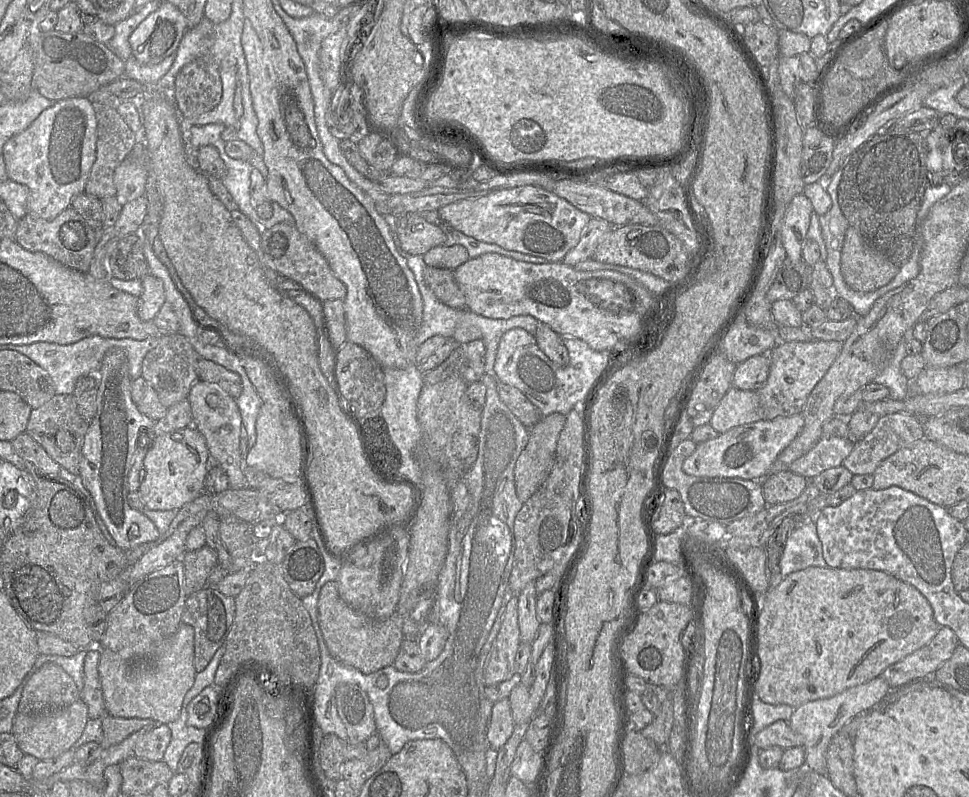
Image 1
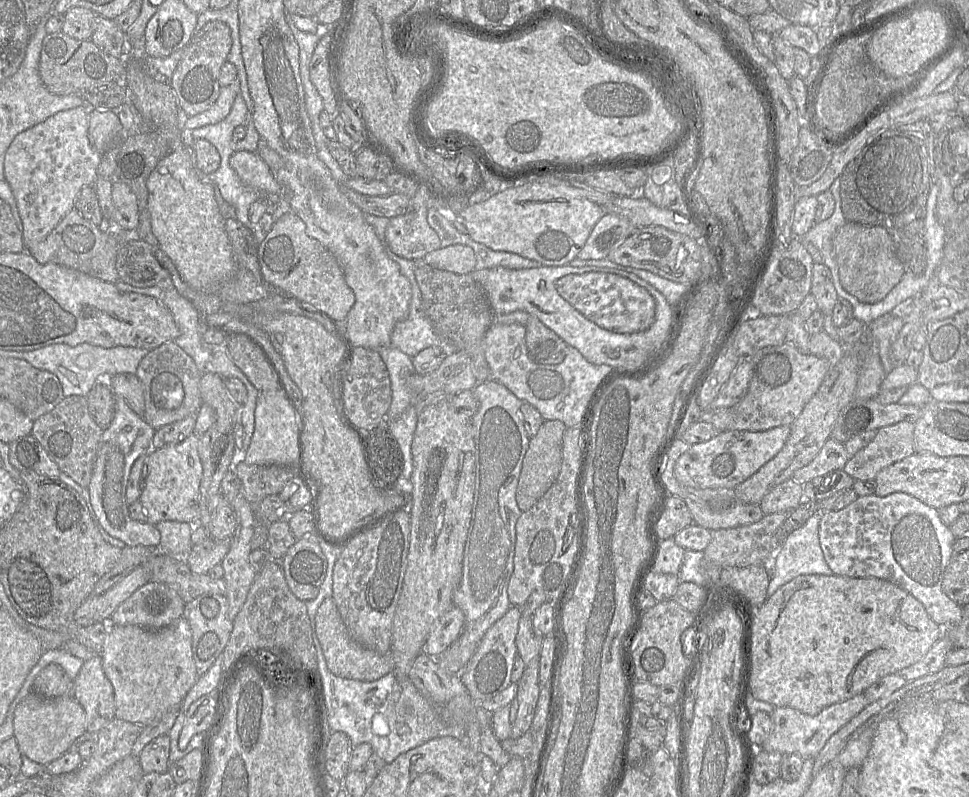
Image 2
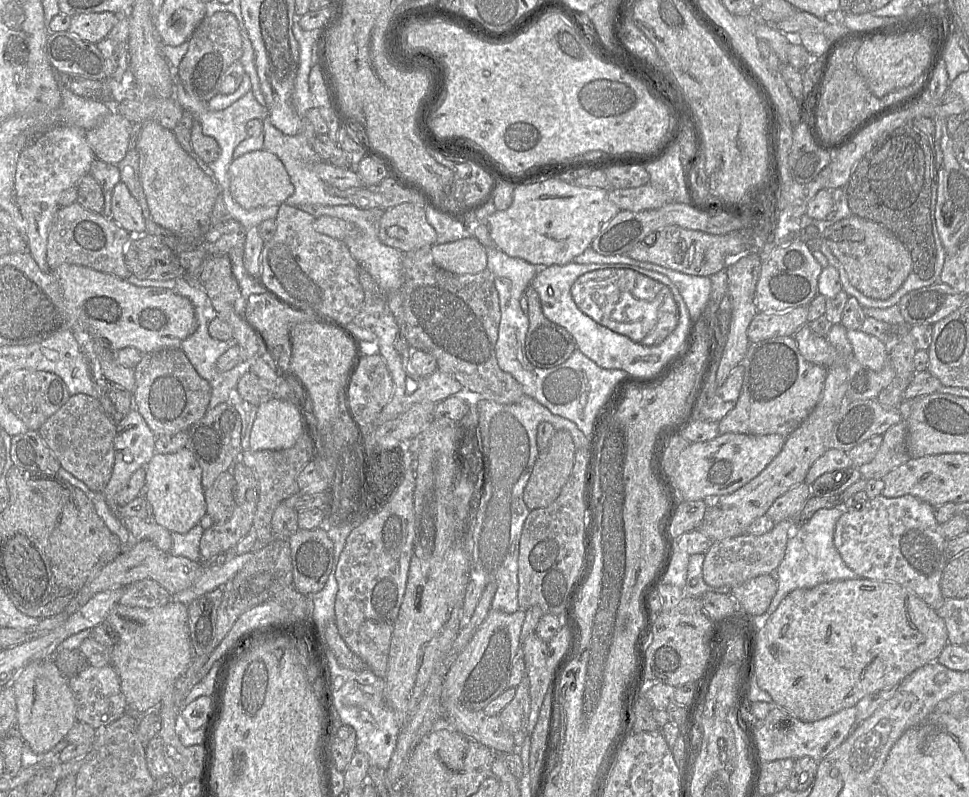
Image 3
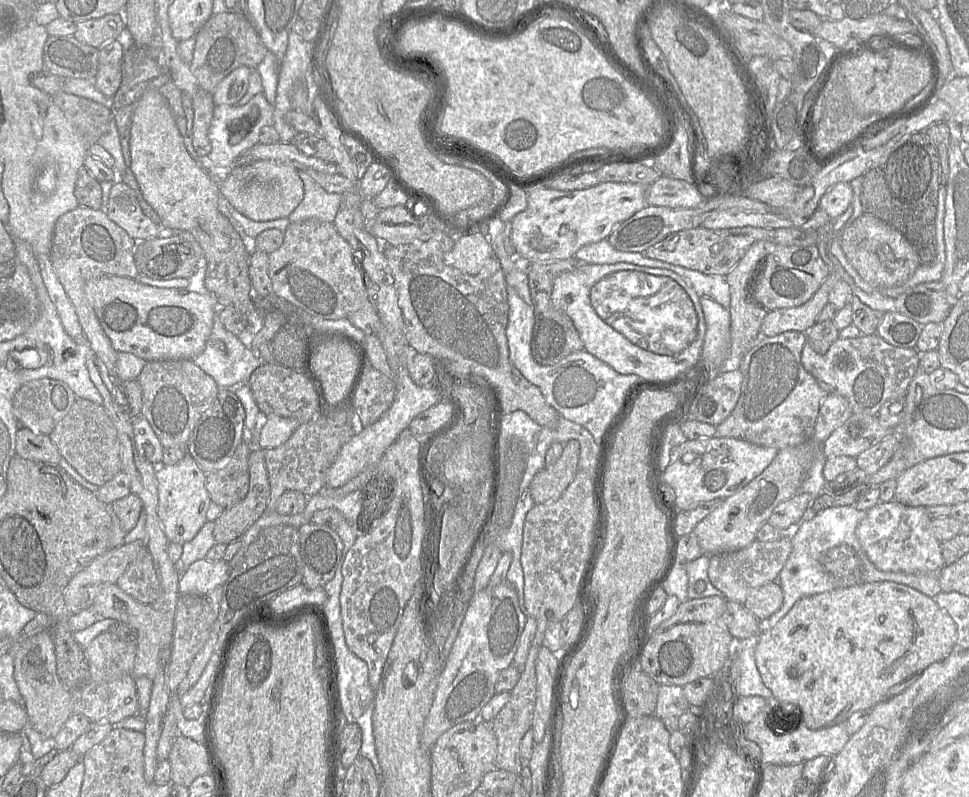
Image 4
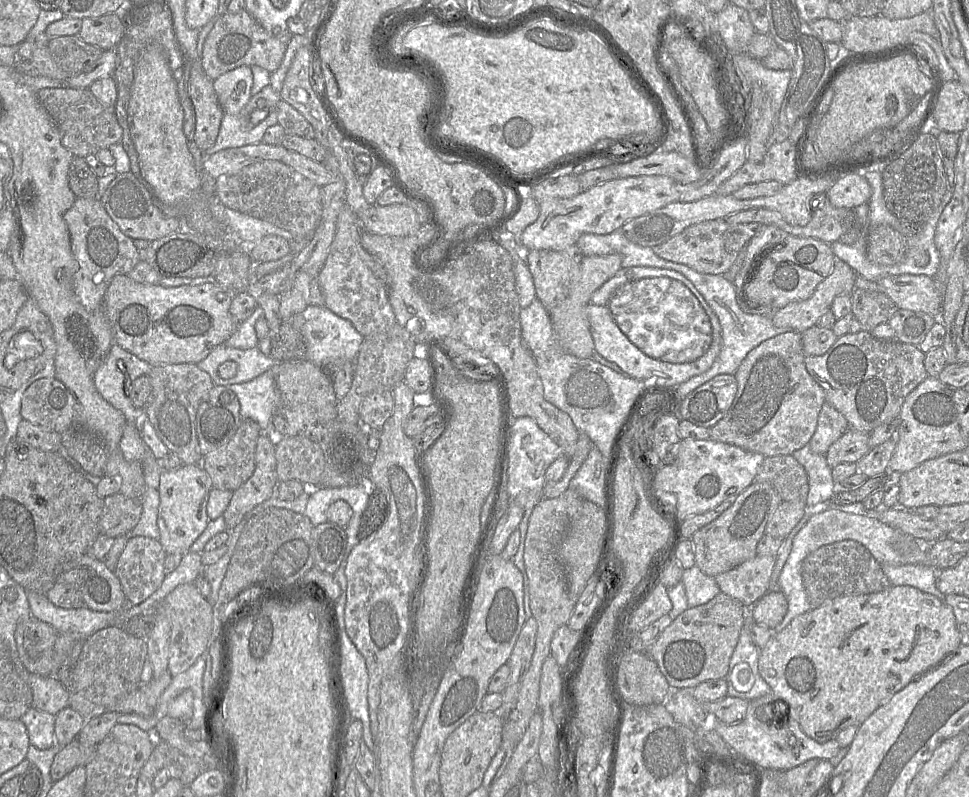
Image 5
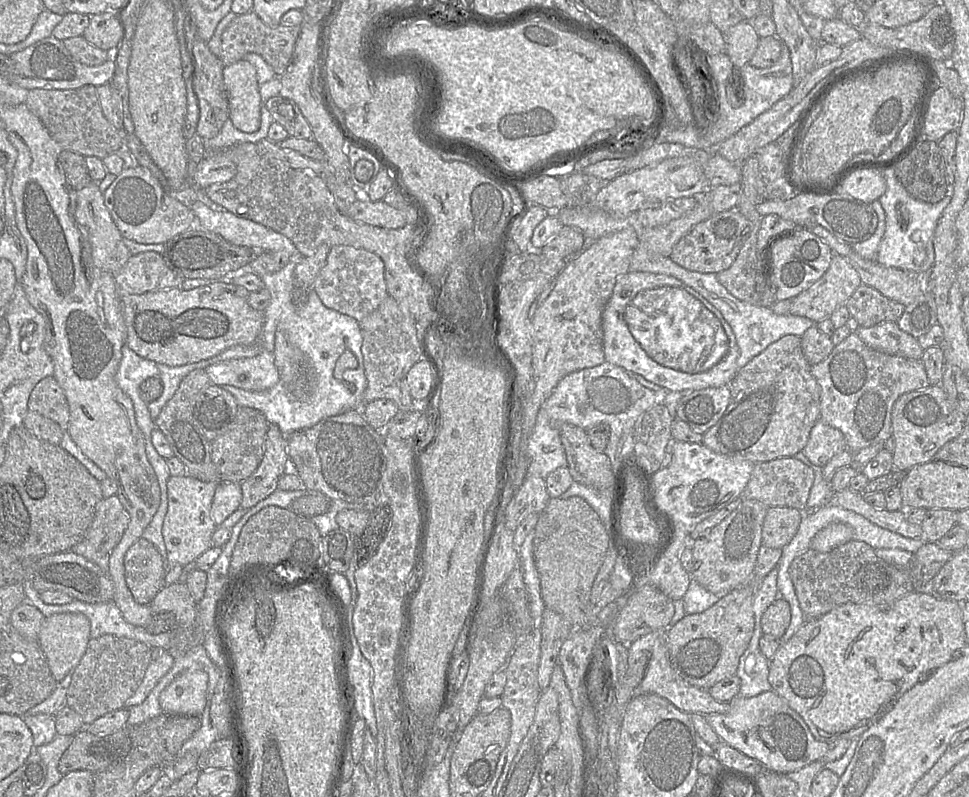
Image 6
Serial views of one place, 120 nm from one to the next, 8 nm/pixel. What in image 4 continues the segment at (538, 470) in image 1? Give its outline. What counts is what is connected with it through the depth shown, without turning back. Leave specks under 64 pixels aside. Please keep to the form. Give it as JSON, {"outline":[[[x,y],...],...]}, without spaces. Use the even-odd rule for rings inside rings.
{"outline":[[[569,440],[564,444],[559,459],[533,477],[530,491],[535,504],[552,503],[561,497],[578,472],[579,456],[579,441]]]}

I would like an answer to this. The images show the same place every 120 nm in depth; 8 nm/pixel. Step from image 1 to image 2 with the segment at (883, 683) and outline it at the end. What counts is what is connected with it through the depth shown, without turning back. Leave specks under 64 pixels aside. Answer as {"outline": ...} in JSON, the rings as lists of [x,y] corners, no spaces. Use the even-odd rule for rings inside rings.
{"outline":[[[864,693],[845,701],[832,704],[819,714],[811,716],[791,707],[775,707],[771,713],[772,732],[761,745],[762,750],[781,754],[798,753],[804,759],[816,758],[830,737],[846,725],[869,704]]]}

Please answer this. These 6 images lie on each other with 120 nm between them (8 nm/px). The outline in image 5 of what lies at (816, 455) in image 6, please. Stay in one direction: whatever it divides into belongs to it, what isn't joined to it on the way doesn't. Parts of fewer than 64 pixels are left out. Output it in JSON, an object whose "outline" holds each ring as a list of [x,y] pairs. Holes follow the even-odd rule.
{"outline":[[[825,401],[818,416],[816,430],[809,441],[811,450],[826,455],[829,447],[849,428],[845,417]]]}

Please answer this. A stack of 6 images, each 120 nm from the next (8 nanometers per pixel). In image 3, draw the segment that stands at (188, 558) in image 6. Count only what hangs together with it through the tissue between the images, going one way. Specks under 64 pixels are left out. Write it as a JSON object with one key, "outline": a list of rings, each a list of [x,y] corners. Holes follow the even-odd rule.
{"outline":[[[187,448],[172,454],[156,453],[145,467],[143,495],[150,508],[150,518],[169,532],[186,533],[206,514],[206,500],[201,484],[201,468]]]}

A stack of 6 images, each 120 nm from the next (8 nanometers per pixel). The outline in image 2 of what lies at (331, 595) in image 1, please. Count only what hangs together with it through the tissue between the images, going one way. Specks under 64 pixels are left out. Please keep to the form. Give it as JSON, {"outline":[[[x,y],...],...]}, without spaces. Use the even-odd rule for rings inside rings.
{"outline":[[[328,597],[321,603],[316,613],[315,623],[328,668],[334,675],[346,679],[372,682],[394,670],[394,659],[391,651],[379,654],[362,646],[352,638],[333,597]]]}

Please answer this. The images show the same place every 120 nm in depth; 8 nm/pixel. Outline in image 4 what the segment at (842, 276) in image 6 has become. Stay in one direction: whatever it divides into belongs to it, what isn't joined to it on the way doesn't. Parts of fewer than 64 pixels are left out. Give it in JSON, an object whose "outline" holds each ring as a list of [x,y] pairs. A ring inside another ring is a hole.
{"outline":[[[830,272],[819,289],[804,304],[768,311],[760,327],[761,336],[772,337],[785,331],[808,331],[828,303],[829,293],[840,278],[838,273]]]}

